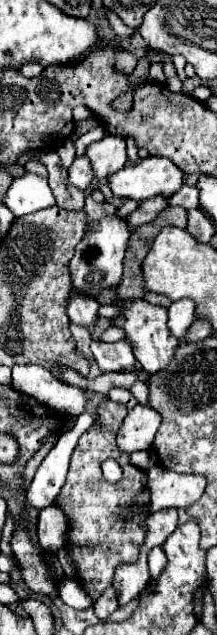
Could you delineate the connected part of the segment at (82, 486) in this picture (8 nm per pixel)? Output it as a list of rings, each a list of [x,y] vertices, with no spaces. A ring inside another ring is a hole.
[[[109,399],[101,403],[99,417],[103,427],[91,427],[81,435],[71,457],[71,467],[69,467],[65,487],[61,489],[55,501],[69,519],[67,549],[75,559],[77,573],[81,577],[79,583],[85,587],[85,591],[93,599],[97,599],[103,593],[103,589],[111,585],[117,565],[121,565],[123,561],[125,563],[137,561],[139,547],[143,545],[143,539],[145,539],[143,521],[147,513],[141,513],[129,521],[121,521],[119,517],[123,509],[131,505],[145,505],[149,499],[149,493],[145,489],[145,473],[133,467],[129,463],[129,457],[121,453],[115,445],[115,435],[117,435],[117,429],[121,427],[121,421],[125,419],[125,413],[127,413],[127,407],[121,403],[113,403]],[[107,459],[115,459],[121,465],[123,469],[121,481],[109,483],[103,479],[101,463]]]

